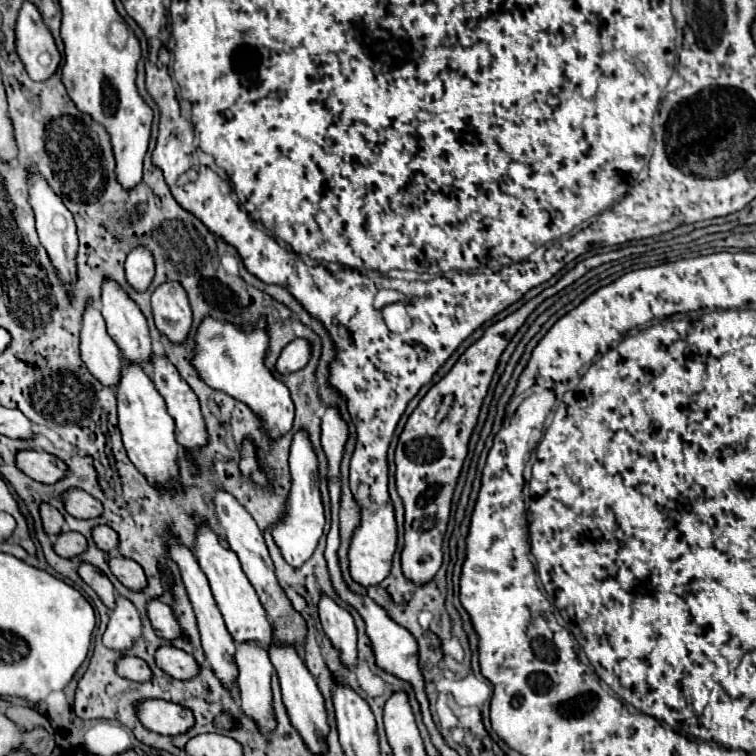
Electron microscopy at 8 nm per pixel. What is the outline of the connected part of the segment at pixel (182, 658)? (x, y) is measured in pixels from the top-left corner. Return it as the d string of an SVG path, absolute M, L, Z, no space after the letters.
M163 646L161 650L157 650L157 666L175 680L191 680L199 674L197 660L191 654L173 646Z

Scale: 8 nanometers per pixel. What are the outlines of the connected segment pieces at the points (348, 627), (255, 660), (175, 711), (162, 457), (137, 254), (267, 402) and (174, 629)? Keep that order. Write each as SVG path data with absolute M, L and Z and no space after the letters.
M321 594L319 618L333 646L341 650L341 660L353 668L357 658L357 630L353 616L343 606L335 604L327 594Z
M239 642L235 652L235 664L239 670L237 684L241 690L241 708L249 714L265 732L275 728L273 706L271 706L271 674L273 664L269 662L267 650L257 642Z
M145 700L137 706L137 714L145 728L165 736L185 734L195 724L195 716L189 708L165 700Z
M129 362L121 370L121 380L115 388L117 410L119 410L119 430L123 434L123 444L131 462L139 468L147 480L159 488L175 486L179 444L175 440L175 420L169 416L163 396L155 390L151 378L143 372L143 366Z
M137 246L129 252L125 262L125 276L135 290L147 290L155 276L155 258L147 246Z
M205 316L195 332L195 354L191 366L207 386L247 404L257 416L261 416L267 434L271 438L279 438L293 426L293 402L289 388L265 366L267 350L267 316L259 316L259 320L253 324L253 330L245 330L227 320Z
M151 600L151 604L147 606L147 614L149 614L149 620L159 638L171 642L181 636L181 626L179 626L179 620L171 606L167 606L159 600Z

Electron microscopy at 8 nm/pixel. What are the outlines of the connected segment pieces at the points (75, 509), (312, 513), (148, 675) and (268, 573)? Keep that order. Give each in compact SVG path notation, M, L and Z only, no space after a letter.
M69 490L67 494L63 494L63 498L65 498L65 510L75 518L91 520L103 514L103 504L83 490Z
M297 430L293 434L291 442L291 456L289 456L289 468L291 468L291 494L287 500L287 516L283 522L273 526L273 540L277 542L283 558L291 566L301 566L313 550L317 548L319 538L323 536L325 528L325 514L323 514L323 504L321 504L321 494L319 494L319 460L315 454L315 448L311 444L311 438L307 430Z
M133 656L121 658L121 662L117 664L117 674L127 680L133 680L133 682L149 682L153 678L149 664L145 660L133 658Z
M217 488L215 490L215 498L213 498L213 504L215 504L215 518L219 518L219 524L221 528L225 530L225 540L229 542L231 550L239 556L241 560L241 566L243 566L243 572L247 574L249 582L253 584L253 588L257 590L257 596L267 612L267 616L273 620L273 636L279 640L279 642L287 642L287 644L295 644L297 638L305 638L305 620L291 608L291 602L287 600L287 596L283 594L281 586L277 584L277 578L275 578L275 572L273 572L273 562L269 558L269 552L267 552L267 546L265 546L265 540L263 540L263 534L261 530L257 528L253 516L239 504L239 500L229 494L227 490L223 488Z

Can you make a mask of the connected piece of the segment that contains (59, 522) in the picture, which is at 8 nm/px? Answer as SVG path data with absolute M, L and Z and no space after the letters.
M41 504L41 520L43 520L45 532L51 538L55 538L55 536L61 534L65 520L63 520L63 514L57 508L53 508L51 504Z

